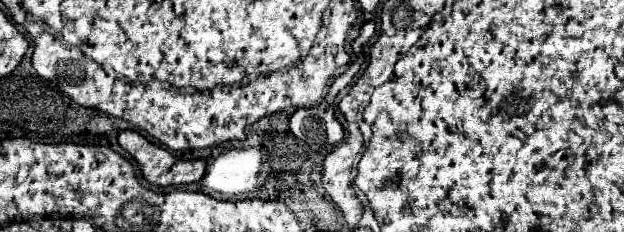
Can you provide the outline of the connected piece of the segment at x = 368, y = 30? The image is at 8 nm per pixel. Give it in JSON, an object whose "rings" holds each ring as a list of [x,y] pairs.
{"rings":[[[374,21],[365,22],[363,25],[364,26],[362,26],[360,29],[359,36],[352,43],[353,49],[362,48],[367,41],[373,38],[376,34],[376,24]]]}

